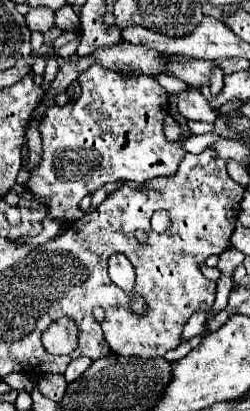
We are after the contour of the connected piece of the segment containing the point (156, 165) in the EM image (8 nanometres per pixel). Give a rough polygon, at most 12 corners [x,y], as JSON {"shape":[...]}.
{"shape":[[99,63],[39,125],[29,191],[55,219],[117,179],[175,175],[165,89]]}

